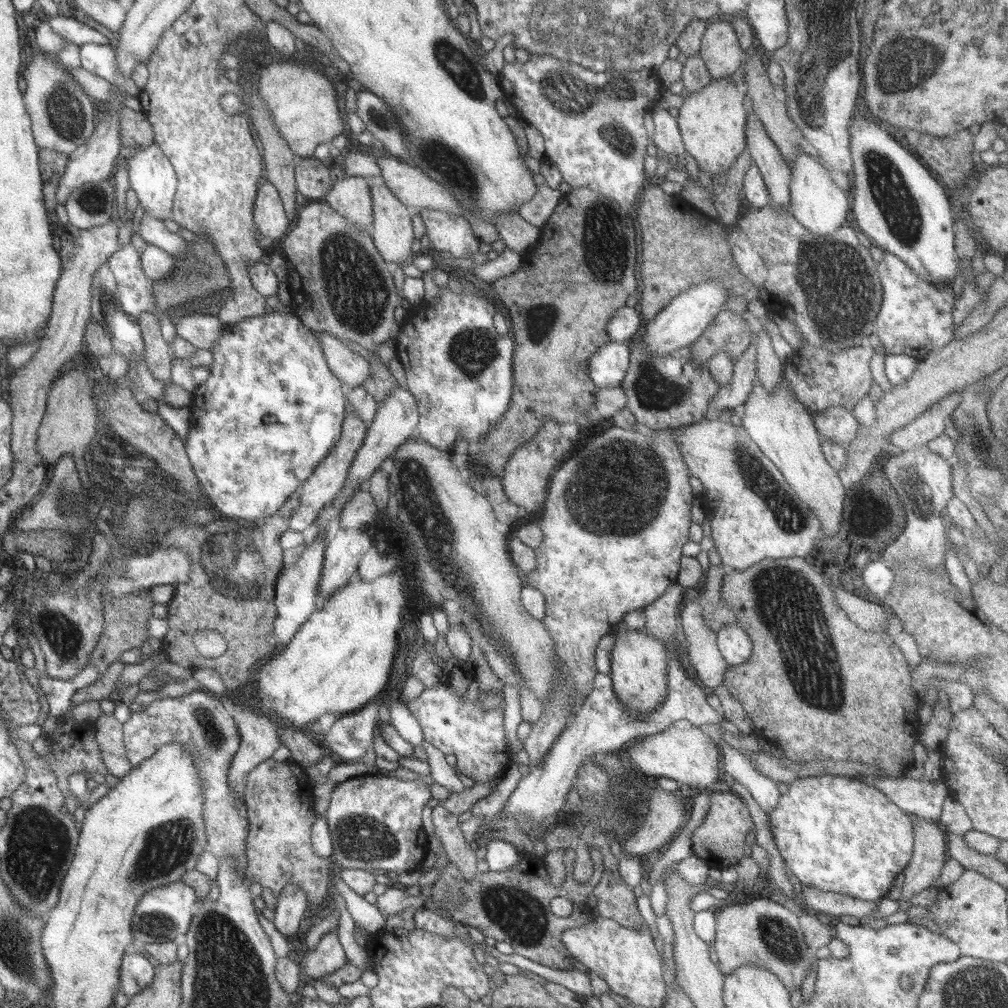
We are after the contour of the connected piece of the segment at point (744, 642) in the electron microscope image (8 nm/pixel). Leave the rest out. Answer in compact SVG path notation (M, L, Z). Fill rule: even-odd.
M738 623L726 624L717 631L717 645L730 667L738 667L748 661L752 654L752 639Z

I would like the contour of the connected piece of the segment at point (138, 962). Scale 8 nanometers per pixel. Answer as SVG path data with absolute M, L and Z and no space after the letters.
M128 951L121 962L121 991L127 996L136 996L148 988L155 975L156 962L142 953Z

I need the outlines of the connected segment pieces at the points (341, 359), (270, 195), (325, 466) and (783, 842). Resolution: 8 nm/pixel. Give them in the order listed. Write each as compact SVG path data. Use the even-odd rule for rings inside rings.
M315 332L321 339L322 350L328 359L333 373L344 383L346 388L356 388L365 384L371 373L371 364L366 358L354 353L340 339L327 332Z
M264 180L258 188L258 198L255 202L255 220L261 237L277 240L288 230L288 212L282 203L280 192L272 183Z
M350 403L345 407L347 414L342 423L339 441L330 450L329 457L314 469L312 476L305 480L304 484L296 493L296 496L300 497L300 506L291 514L289 520L289 528L296 532L304 532L306 528L310 527L318 519L322 510L333 504L335 495L348 481L349 469L352 468L353 462L356 460L357 454L364 444L369 424L357 415L355 408Z
M799 776L789 785L788 793L780 796L778 806L767 812L767 816L776 848L801 886L844 894L858 900L879 900L894 894L894 879L909 864L915 845L913 823L909 816L904 816L884 793L856 777Z

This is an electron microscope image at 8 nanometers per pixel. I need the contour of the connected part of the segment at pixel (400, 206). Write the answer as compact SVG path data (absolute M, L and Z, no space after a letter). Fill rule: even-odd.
M372 184L374 223L371 238L377 250L393 266L404 264L412 256L414 228L408 208L390 191L387 184Z

